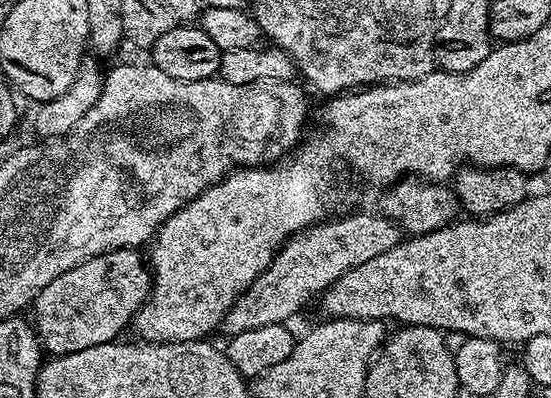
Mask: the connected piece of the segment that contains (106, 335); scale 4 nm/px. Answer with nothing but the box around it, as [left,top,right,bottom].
[33,248,153,356]

